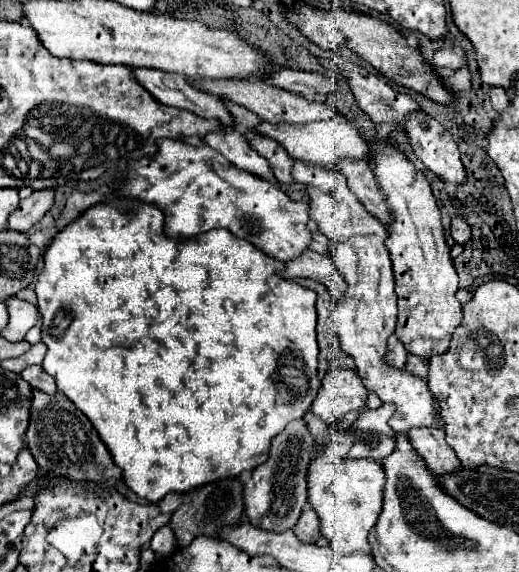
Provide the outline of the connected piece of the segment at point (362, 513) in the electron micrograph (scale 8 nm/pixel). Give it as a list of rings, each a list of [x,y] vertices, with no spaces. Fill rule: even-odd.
[[[350,427],[336,429],[334,435],[324,443],[324,449],[316,451],[316,457],[310,461],[308,475],[306,475],[308,503],[314,507],[318,519],[320,519],[322,533],[328,537],[328,541],[332,545],[336,545],[336,549],[340,553],[356,553],[356,551],[368,553],[370,551],[368,531],[374,527],[374,523],[378,519],[378,513],[382,511],[382,489],[384,489],[384,483],[386,483],[386,475],[384,475],[384,469],[378,461],[346,457],[352,443],[354,443],[354,437],[350,435]]]

